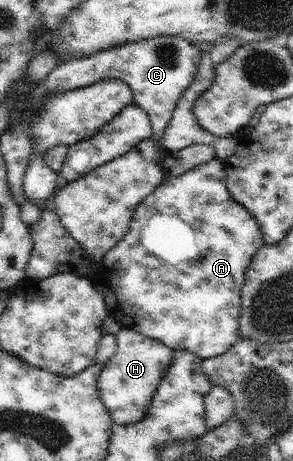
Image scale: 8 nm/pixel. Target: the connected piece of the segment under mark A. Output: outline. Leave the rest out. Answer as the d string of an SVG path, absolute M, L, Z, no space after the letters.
M216 156L204 164L199 164L198 167L191 168L180 177L168 178L166 176L162 184L136 207L128 234L109 250L105 263L98 268L98 274L94 274L91 280L96 290L104 297L109 315L113 316L113 319L120 323L122 328L129 328L144 336L158 339L168 348L193 352L194 355L198 355L202 360L228 352L232 344L240 339L239 314L241 311L241 288L245 281L245 272L250 266L254 255L266 245L256 218L237 200L234 200L234 197L230 194L227 180L225 179L223 162L223 159Z

